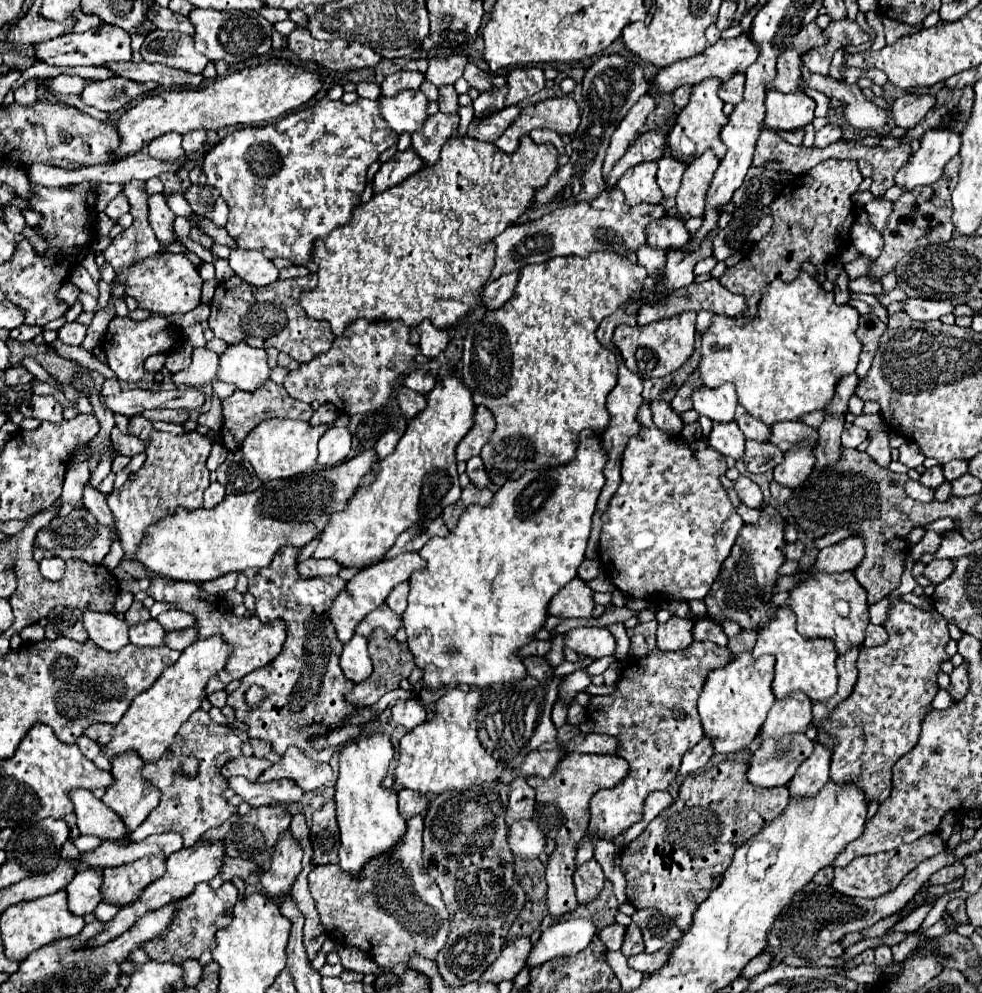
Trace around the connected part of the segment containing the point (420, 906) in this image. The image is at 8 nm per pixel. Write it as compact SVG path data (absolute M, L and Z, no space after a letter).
M416 815L408 821L408 833L404 841L390 851L388 855L380 855L374 859L374 881L364 871L360 877L346 875L338 865L318 865L310 871L310 893L316 903L316 911L320 915L320 923L328 931L332 939L346 947L358 947L364 951L380 969L392 969L398 963L410 961L414 955L436 961L438 951L446 945L450 933L450 913L442 903L440 889L434 879L426 873L422 861L422 817Z

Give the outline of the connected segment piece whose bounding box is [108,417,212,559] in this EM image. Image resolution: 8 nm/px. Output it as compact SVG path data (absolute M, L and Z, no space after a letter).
M144 417L130 419L130 435L136 435L146 443L146 463L136 473L132 483L124 483L108 495L108 507L114 515L116 529L120 531L120 543L126 559L134 559L138 547L142 545L150 525L164 517L176 515L176 509L196 511L202 507L202 495L210 485L206 469L206 459L210 455L212 441L208 441L198 431L172 435L152 429L152 423Z

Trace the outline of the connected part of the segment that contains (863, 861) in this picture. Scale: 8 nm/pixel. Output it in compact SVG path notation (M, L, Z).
M924 835L922 839L916 839L910 845L902 845L894 851L878 853L878 855L862 855L858 859L852 859L846 867L836 867L834 869L834 881L832 887L844 895L852 897L880 897L886 891L892 891L918 863L924 859L930 859L938 853L944 851L944 841L942 837L936 835Z

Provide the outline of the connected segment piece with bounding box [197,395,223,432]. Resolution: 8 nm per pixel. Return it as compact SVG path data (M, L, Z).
M214 395L214 409L210 409L208 413L200 413L198 417L198 425L210 427L211 430L219 432L223 423L223 415L221 401Z

